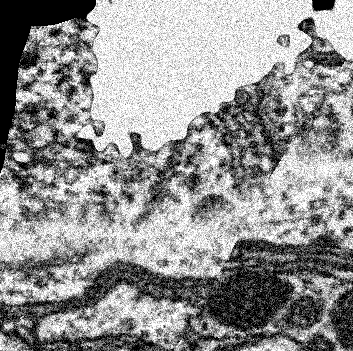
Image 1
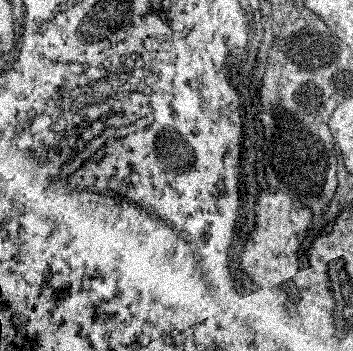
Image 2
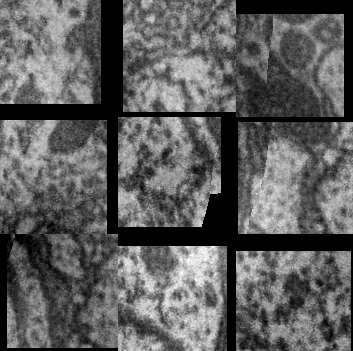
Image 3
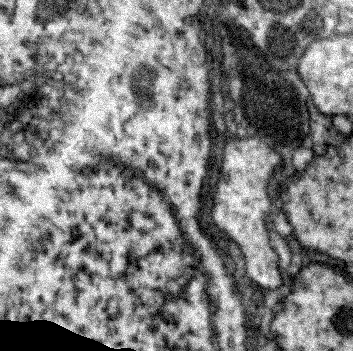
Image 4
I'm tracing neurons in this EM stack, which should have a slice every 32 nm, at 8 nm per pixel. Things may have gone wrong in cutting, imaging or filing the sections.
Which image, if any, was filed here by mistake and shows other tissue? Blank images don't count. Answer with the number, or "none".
none

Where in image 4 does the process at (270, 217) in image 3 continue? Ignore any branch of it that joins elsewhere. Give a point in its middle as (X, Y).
(242, 202)

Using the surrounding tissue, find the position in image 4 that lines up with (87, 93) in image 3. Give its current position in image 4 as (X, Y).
(202, 79)

